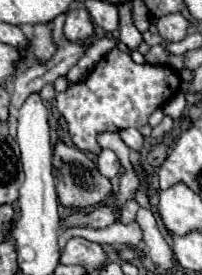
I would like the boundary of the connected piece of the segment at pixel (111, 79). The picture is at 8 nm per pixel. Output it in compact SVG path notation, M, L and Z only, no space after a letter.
M114 48L94 66L94 70L78 84L56 94L56 108L68 124L68 134L84 152L100 154L96 136L100 132L120 132L130 126L140 128L148 124L154 110L162 108L180 88L180 76L168 66L136 64L130 54Z

